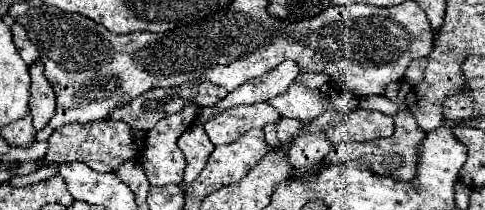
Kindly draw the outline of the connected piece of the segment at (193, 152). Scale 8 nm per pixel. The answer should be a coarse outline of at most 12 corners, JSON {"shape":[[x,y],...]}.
{"shape":[[192,124],[178,148],[186,158],[184,186],[206,166],[214,144],[200,124]]}

